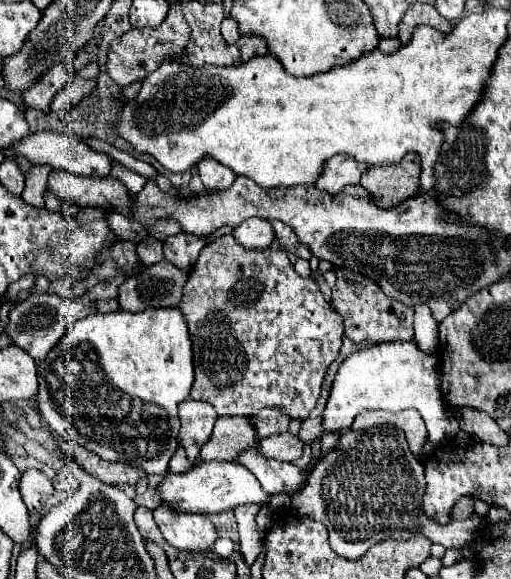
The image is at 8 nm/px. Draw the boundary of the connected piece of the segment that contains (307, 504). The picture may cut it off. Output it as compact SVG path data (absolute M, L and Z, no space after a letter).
M379 426L359 432L345 432L341 446L327 454L311 472L307 486L293 496L293 516L319 520L329 530L331 548L349 560L359 560L381 540L407 540L423 534L445 548L463 548L471 542L483 518L471 516L453 526L439 526L423 510L425 476L423 464L413 458L403 430Z

